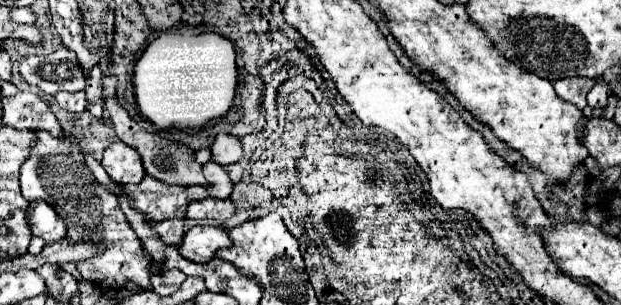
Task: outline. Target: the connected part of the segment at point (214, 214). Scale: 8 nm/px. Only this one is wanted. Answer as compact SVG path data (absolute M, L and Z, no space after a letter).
M203 199L191 203L187 207L189 219L209 219L209 221L225 221L233 215L233 203L229 199Z

